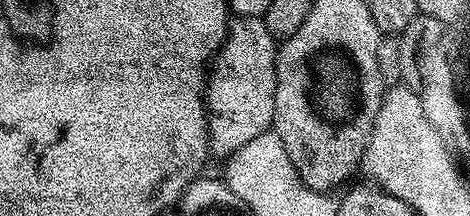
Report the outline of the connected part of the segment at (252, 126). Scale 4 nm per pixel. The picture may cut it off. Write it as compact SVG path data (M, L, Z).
M241 16L231 22L223 46L213 60L206 85L210 151L215 158L229 158L273 126L277 48L277 40L269 33L263 18Z

